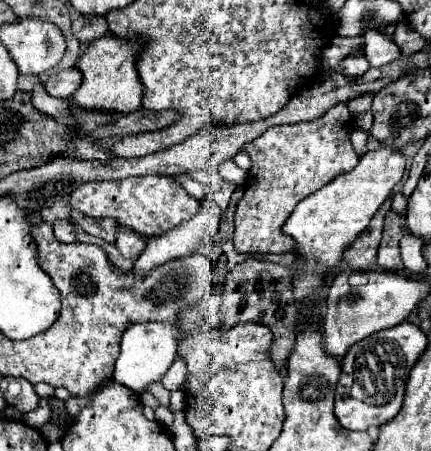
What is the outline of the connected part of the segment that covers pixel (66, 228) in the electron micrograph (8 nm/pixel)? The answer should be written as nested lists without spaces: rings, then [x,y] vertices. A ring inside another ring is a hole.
[[[54,221],[54,235],[62,243],[74,243],[76,241],[76,231],[70,221]]]

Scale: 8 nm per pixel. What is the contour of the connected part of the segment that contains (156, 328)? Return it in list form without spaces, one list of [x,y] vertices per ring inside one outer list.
[[[144,321],[144,323],[130,325],[124,331],[122,341],[120,341],[120,355],[116,359],[114,379],[120,385],[124,385],[136,393],[142,393],[150,383],[160,381],[166,375],[172,361],[176,359],[178,341],[180,341],[180,329],[176,323]]]

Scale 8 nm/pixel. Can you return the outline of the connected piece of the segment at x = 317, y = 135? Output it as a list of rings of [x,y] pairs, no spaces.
[[[336,103],[314,121],[292,125],[288,129],[288,141],[252,141],[244,145],[244,151],[252,159],[252,167],[244,197],[234,211],[234,247],[238,253],[290,253],[296,249],[294,239],[282,233],[282,225],[292,215],[294,207],[334,177],[352,171],[360,161],[350,143],[352,123],[354,117],[348,105]]]

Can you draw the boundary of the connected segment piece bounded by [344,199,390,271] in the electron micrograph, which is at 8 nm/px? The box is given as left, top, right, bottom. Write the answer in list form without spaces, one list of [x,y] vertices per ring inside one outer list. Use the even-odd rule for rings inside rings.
[[[390,199],[380,207],[380,211],[372,217],[366,231],[362,231],[350,245],[344,249],[344,263],[352,271],[372,271],[376,269],[376,255],[378,255],[378,243],[382,235],[382,223],[384,215],[390,209]]]

